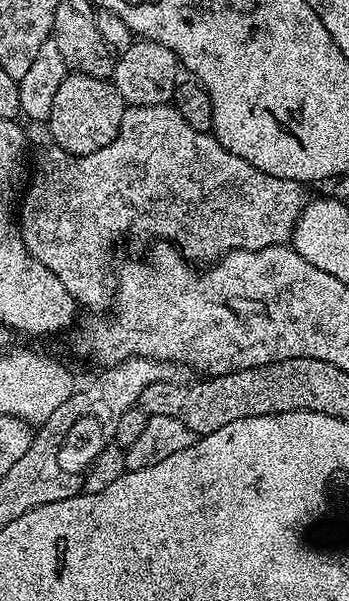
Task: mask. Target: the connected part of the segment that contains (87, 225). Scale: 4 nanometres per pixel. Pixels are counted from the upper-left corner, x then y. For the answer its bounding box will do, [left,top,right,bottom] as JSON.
[18,104,306,310]

